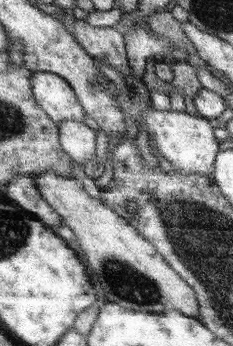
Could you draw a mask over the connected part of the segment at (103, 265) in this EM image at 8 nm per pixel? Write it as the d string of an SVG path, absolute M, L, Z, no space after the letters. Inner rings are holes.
M52 172L34 175L34 179L41 197L75 232L84 257L87 257L87 265L95 272L95 279L99 277L97 283L101 283L105 297L111 303L151 313L175 310L197 318L199 305L195 289L167 264L158 247L139 233L139 229L131 225L127 218L85 193L83 185L76 179L65 179Z

